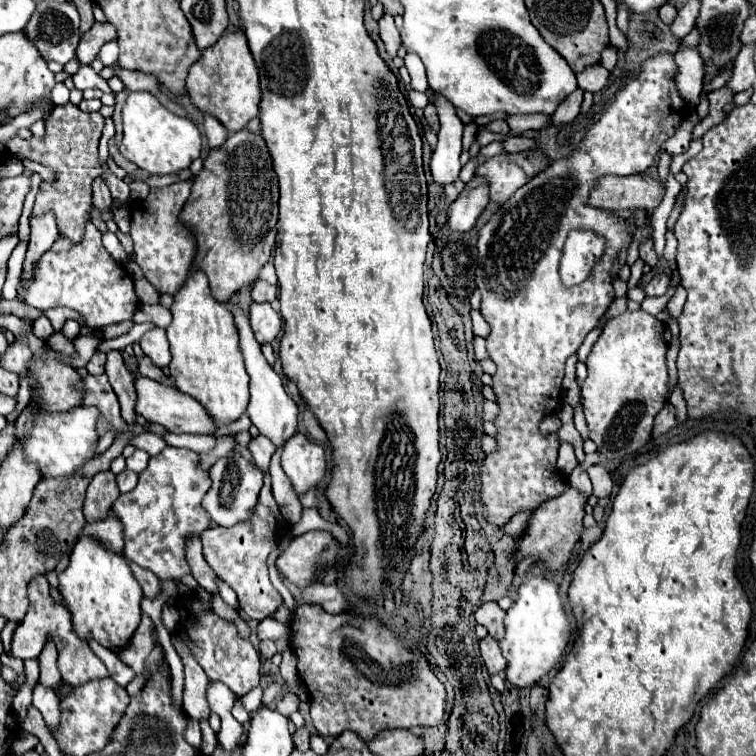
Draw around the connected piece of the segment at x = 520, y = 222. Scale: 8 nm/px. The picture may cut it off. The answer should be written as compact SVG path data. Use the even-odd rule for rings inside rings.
M655 55L645 61L643 71L617 93L615 103L603 113L603 117L589 129L581 145L573 151L573 157L565 157L555 161L547 171L541 171L529 183L525 183L505 205L497 209L497 213L483 225L479 235L479 259L475 269L475 283L481 291L481 315L491 327L487 337L489 359L497 365L493 375L493 393L497 395L499 415L493 421L497 427L495 441L497 451L485 455L479 477L481 477L481 503L485 507L485 519L491 525L503 527L513 515L519 511L533 511L543 501L557 497L565 491L567 483L563 481L561 471L557 469L557 449L559 439L555 433L541 435L539 423L543 417L557 413L559 401L563 395L561 381L563 369L569 355L573 355L587 333L597 327L599 317L607 311L611 301L615 299L613 285L611 285L611 269L617 259L617 253L623 245L629 243L629 227L623 219L585 205L589 197L589 189L595 181L603 175L635 175L643 173L647 167L653 165L655 155L659 153L663 141L671 137L681 121L687 117L687 103L681 99L675 83L675 61L671 55ZM571 229L591 229L601 233L607 239L607 253L601 263L595 265L591 277L575 287L565 289L559 279L559 259L561 249Z

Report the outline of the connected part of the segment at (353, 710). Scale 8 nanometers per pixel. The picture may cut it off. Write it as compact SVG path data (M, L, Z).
M303 605L297 609L297 621L293 613L291 631L299 679L309 691L311 719L319 735L337 737L349 729L363 741L371 741L383 729L431 727L441 723L447 697L443 683L433 675L427 659L421 653L405 649L401 641L395 639L393 631L383 627L377 619L353 617L347 613L329 615L319 605Z

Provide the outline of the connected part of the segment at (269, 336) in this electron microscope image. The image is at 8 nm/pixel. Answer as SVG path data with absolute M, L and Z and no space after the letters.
M251 303L249 307L249 323L255 333L255 339L263 343L271 343L283 327L281 315L271 307L271 303Z

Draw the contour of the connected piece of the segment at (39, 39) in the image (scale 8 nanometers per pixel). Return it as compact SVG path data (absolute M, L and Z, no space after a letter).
M37 3L23 29L45 61L65 65L75 57L79 43L79 15L71 3Z

